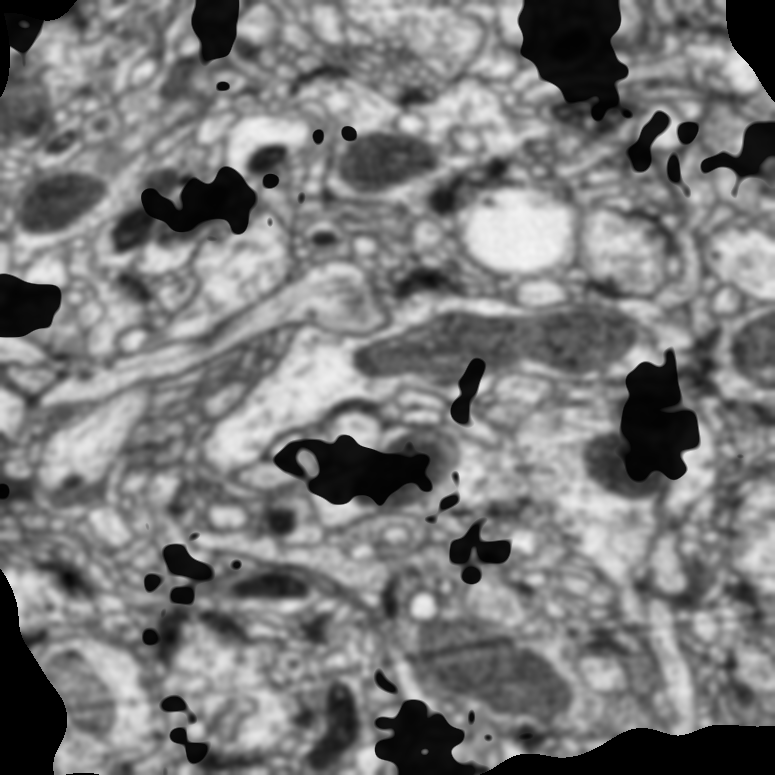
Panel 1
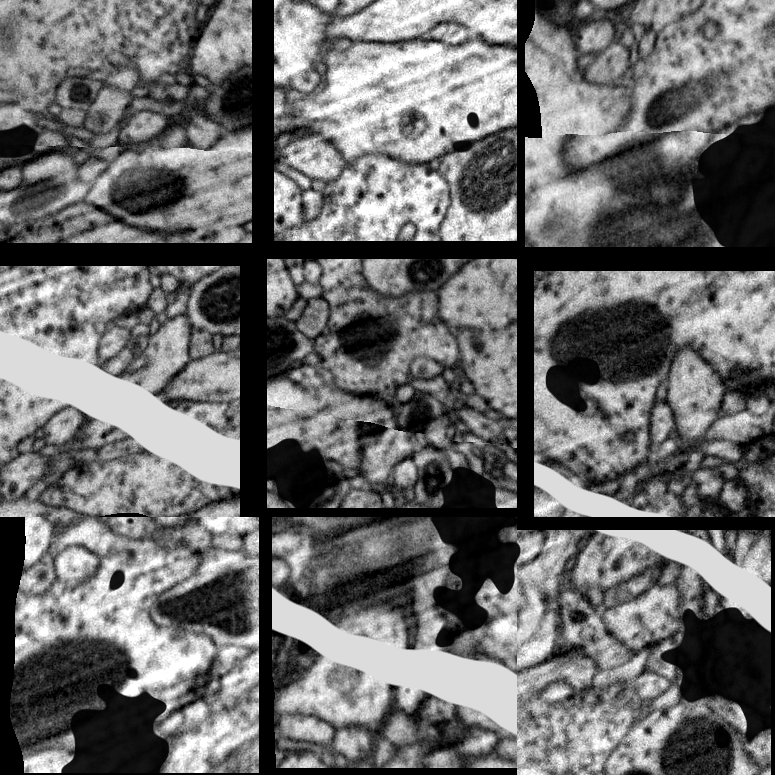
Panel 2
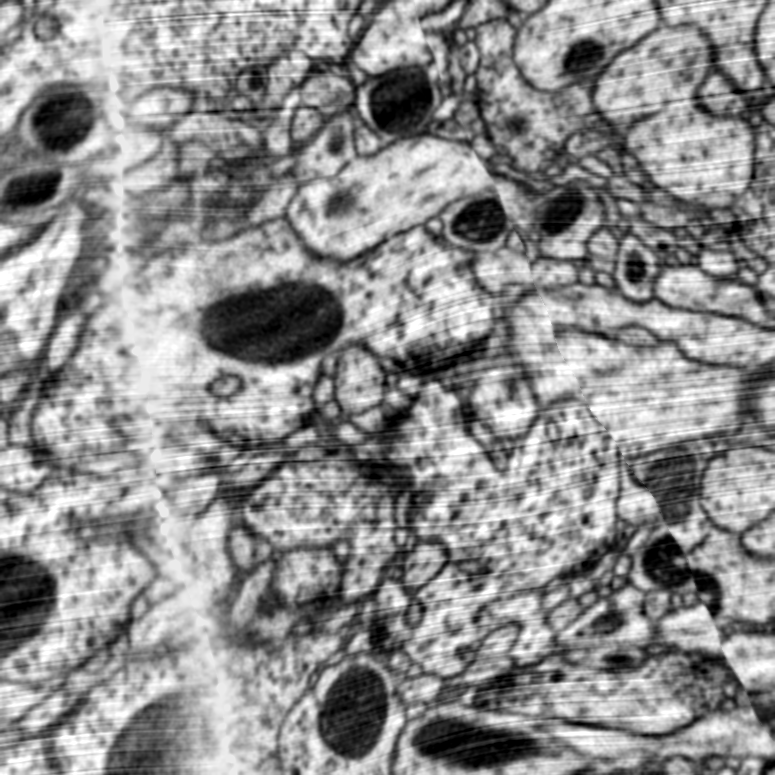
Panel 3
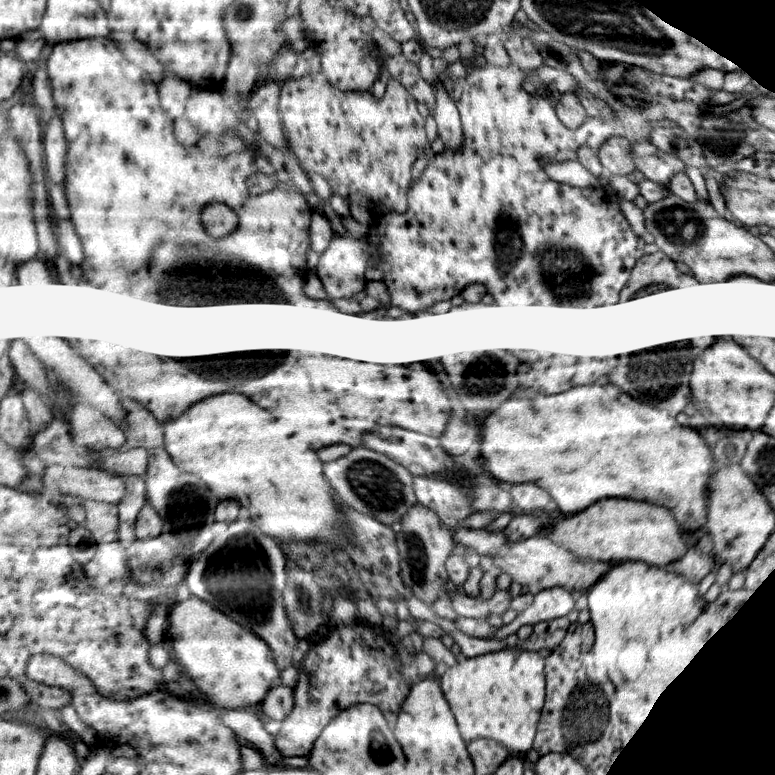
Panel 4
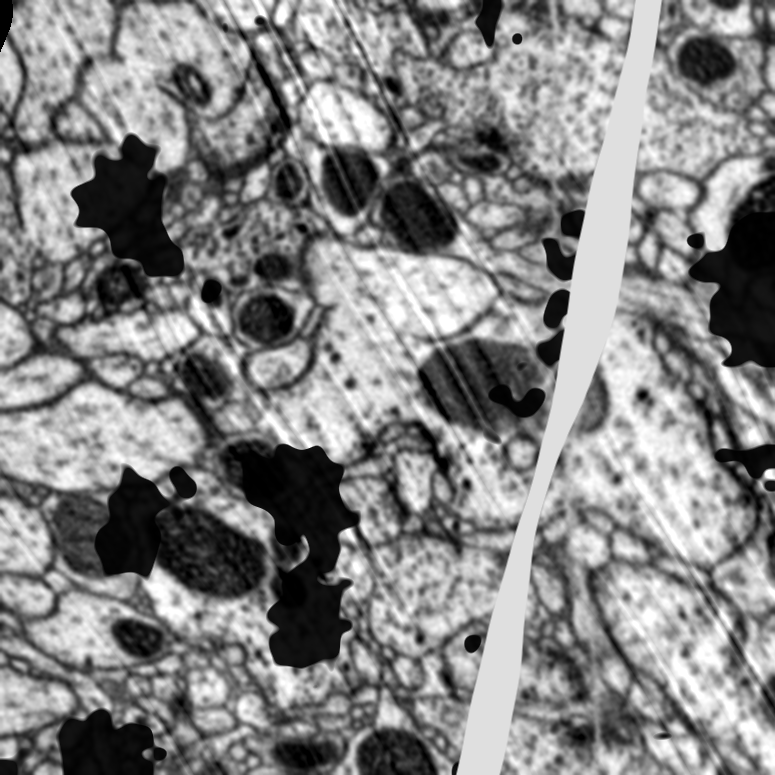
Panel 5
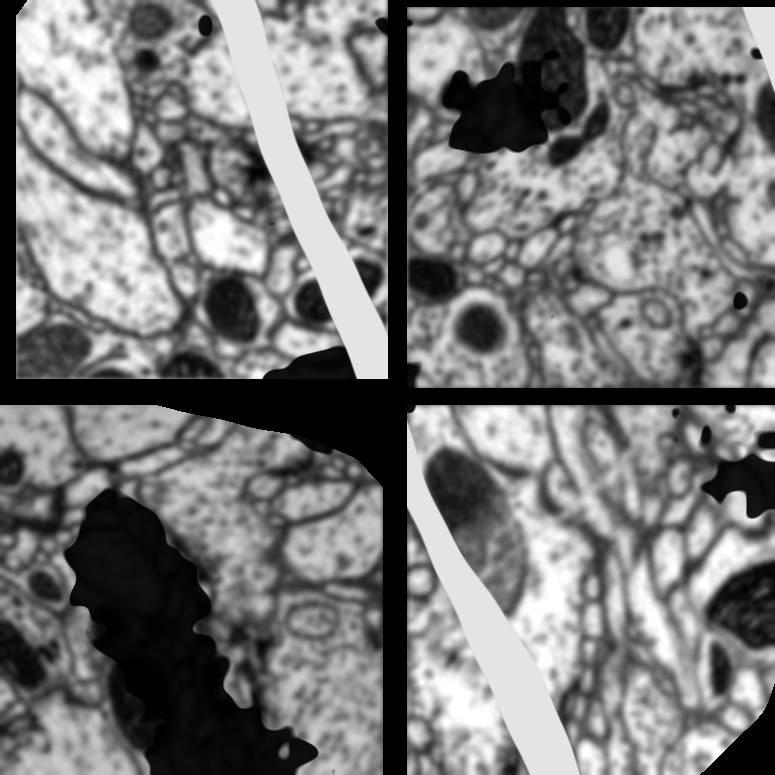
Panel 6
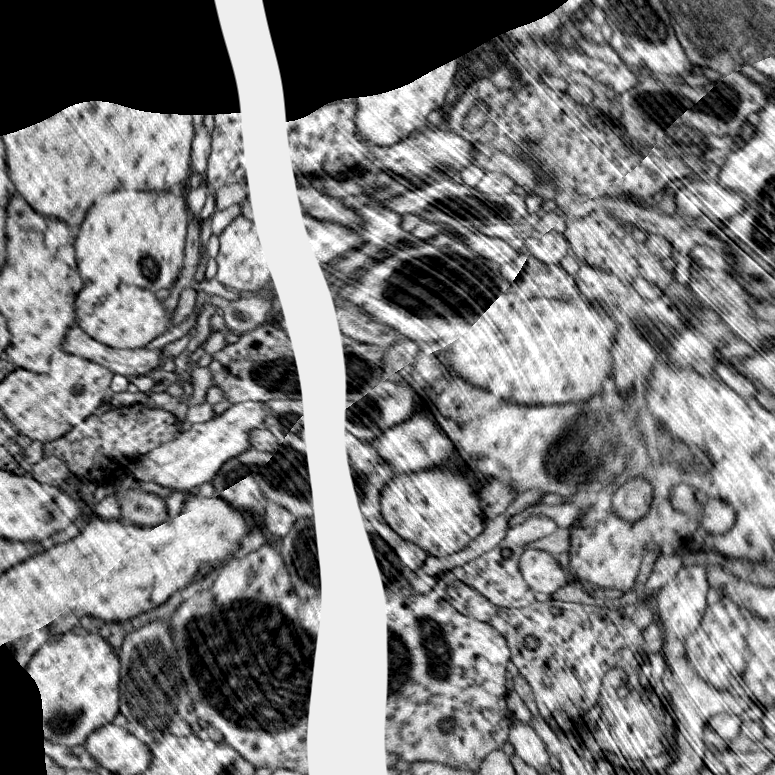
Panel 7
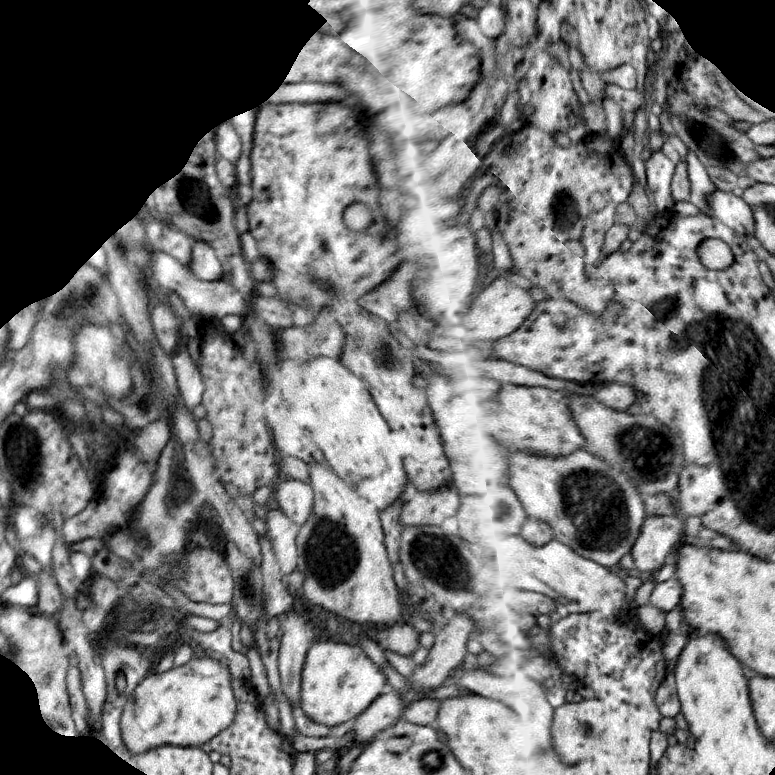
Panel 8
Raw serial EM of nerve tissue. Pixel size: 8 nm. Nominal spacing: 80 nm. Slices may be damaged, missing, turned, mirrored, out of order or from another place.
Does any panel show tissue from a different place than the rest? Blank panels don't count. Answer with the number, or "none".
1

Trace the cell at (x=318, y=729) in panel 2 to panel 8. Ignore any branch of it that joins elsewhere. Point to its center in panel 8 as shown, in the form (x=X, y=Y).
(x=228, y=145)

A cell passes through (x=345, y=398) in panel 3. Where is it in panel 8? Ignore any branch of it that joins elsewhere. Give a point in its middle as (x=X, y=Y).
(x=503, y=308)

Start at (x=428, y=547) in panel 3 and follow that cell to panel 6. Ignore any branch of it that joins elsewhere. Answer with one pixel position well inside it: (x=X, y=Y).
(x=533, y=249)

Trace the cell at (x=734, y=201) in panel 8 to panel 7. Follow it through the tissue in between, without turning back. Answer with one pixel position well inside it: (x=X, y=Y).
(x=430, y=773)

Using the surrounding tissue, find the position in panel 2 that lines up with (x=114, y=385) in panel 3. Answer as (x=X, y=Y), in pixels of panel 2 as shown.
(x=445, y=726)

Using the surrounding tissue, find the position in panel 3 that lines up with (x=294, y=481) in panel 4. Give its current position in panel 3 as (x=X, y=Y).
(x=414, y=192)

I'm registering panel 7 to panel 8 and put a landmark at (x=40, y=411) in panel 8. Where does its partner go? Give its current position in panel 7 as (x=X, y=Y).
(x=740, y=131)

